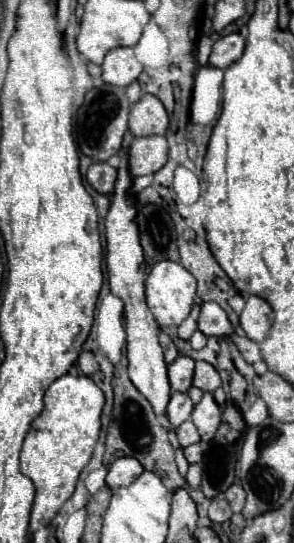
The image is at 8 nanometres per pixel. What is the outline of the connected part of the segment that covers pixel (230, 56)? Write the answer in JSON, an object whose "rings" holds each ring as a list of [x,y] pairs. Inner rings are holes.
{"rings":[[[231,33],[226,37],[220,37],[214,43],[214,49],[212,49],[212,55],[210,55],[210,65],[226,69],[242,57],[244,48],[245,39],[239,33]]]}

